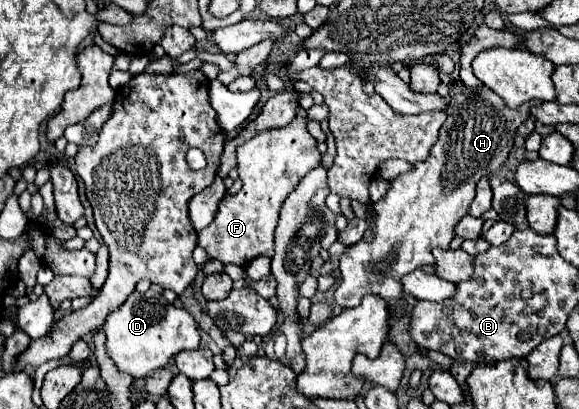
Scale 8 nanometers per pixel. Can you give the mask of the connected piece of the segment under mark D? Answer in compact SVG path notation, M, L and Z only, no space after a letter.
M134 291L116 311L112 311L104 323L108 355L114 359L122 373L130 373L134 379L148 377L154 371L166 367L166 363L184 349L196 349L200 343L200 331L194 317L186 309L178 309L156 295L154 291Z

